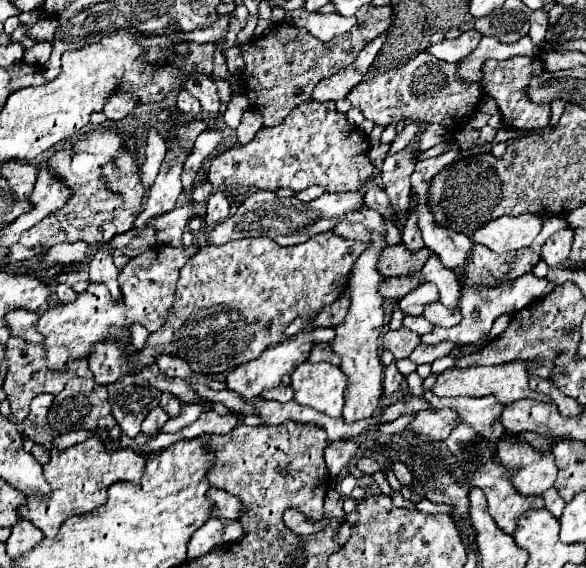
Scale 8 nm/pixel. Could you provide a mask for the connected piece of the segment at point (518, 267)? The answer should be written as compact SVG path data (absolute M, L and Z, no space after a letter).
M545 216L543 220L543 230L541 234L535 238L535 242L531 242L531 246L527 248L521 248L521 250L513 250L513 252L505 252L505 254L495 254L491 252L487 246L481 246L481 244L473 244L471 252L469 252L469 260L461 266L461 268L453 268L453 274L457 276L459 284L461 286L495 286L499 282L505 282L505 280L513 280L513 278L519 278L521 274L525 272L531 272L531 268L539 262L539 254L541 254L541 246L545 244L545 240L555 234L557 230L569 226L565 216Z

